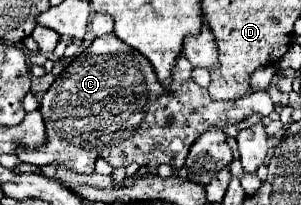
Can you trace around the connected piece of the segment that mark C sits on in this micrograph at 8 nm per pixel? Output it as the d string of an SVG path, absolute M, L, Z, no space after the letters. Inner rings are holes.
M114 34L98 36L64 68L40 102L48 144L38 150L18 148L16 156L20 162L36 166L62 164L78 174L92 174L98 158L104 158L114 168L126 168L130 164L158 168L160 164L170 164L179 169L185 164L194 140L208 126L223 129L238 124L252 112L260 116L274 112L274 102L268 92L246 94L238 102L216 102L208 96L206 88L200 88L190 78L190 72L190 62L180 56L172 84L162 86L142 54L134 52ZM150 140L162 142L150 148Z

